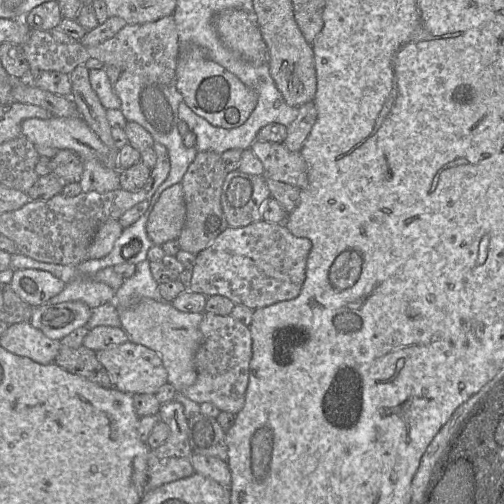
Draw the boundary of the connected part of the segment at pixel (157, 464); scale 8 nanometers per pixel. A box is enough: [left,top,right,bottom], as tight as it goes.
[145,400,195,492]

